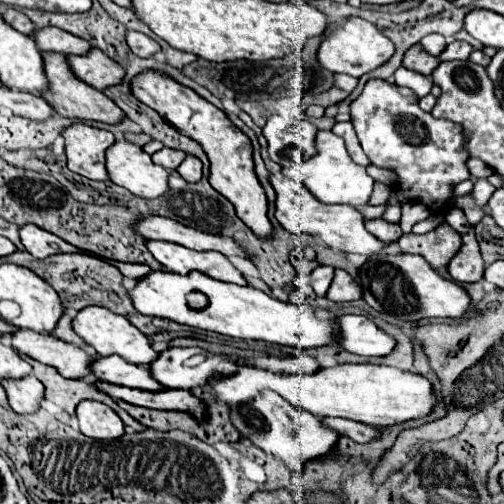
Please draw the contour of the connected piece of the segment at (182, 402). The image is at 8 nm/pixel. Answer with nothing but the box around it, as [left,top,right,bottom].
[94,381,204,417]

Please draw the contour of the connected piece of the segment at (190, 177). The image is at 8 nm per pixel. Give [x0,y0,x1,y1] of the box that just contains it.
[178,155,202,183]

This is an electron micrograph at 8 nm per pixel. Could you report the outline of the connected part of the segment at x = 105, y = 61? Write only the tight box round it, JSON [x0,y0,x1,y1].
[66,47,124,89]

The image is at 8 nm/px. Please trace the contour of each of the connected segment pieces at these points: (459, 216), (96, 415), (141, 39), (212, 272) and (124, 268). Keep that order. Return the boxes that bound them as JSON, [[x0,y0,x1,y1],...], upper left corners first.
[[446,207,484,283],[76,401,124,439],[126,31,160,57],[146,239,246,285],[116,263,150,279]]

